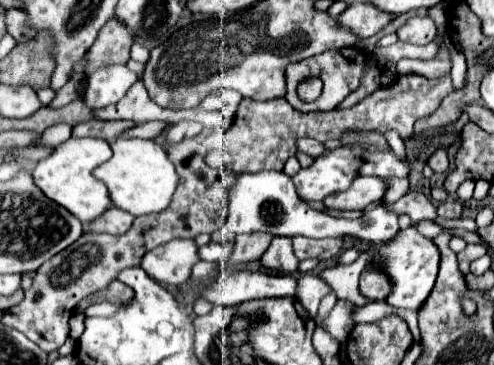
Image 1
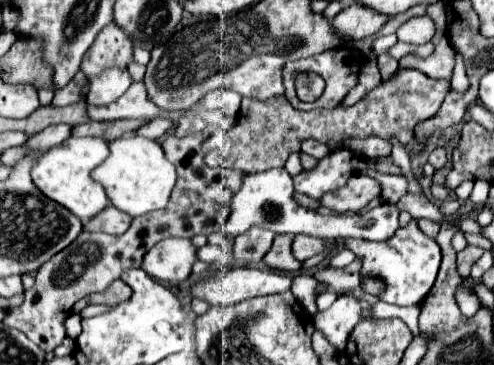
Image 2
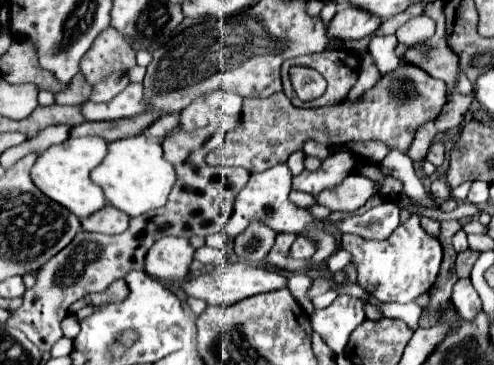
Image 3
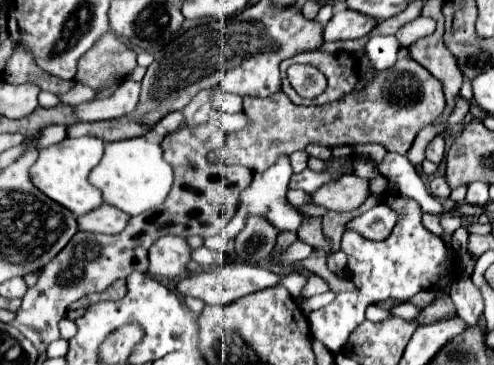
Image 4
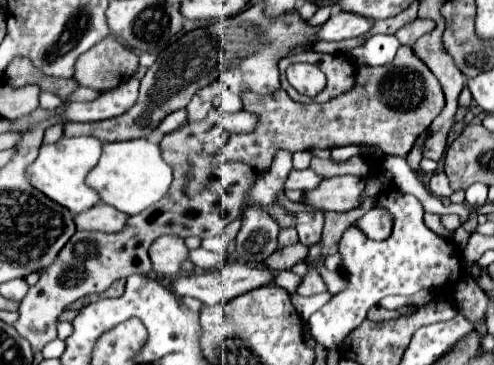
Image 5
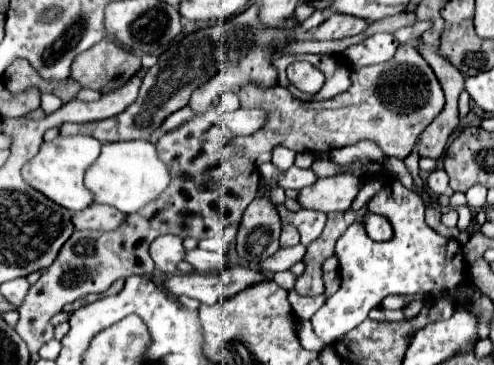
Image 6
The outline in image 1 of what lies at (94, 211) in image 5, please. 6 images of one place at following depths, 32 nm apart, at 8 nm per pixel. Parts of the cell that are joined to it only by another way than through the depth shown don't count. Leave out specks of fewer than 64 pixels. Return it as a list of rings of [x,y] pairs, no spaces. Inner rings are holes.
[[[112,206],[108,208],[108,212],[104,212],[104,216],[98,216],[96,222],[88,224],[90,232],[108,232],[108,234],[124,234],[134,222],[134,216],[130,216],[128,212]]]

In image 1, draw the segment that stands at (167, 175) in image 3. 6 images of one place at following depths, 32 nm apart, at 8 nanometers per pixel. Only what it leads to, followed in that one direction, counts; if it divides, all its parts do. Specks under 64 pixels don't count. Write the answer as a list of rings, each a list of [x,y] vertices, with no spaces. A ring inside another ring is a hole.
[[[120,136],[110,144],[110,148],[112,158],[100,164],[92,174],[106,184],[112,204],[132,216],[144,216],[166,210],[180,178],[176,174],[174,164],[168,160],[164,146],[154,140]]]

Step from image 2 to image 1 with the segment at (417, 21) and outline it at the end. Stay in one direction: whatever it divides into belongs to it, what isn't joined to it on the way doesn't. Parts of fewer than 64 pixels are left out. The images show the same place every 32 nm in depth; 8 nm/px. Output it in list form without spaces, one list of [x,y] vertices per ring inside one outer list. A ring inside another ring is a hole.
[[[414,16],[410,18],[398,32],[398,40],[410,42],[410,44],[428,44],[436,38],[436,26],[430,16]]]

